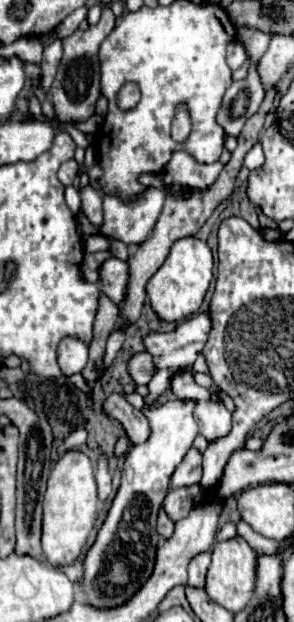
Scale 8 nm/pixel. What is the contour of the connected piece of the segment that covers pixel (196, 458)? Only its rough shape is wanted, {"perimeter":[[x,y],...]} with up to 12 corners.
{"perimeter":[[190,448],[172,476],[172,488],[198,484],[202,452]]}

